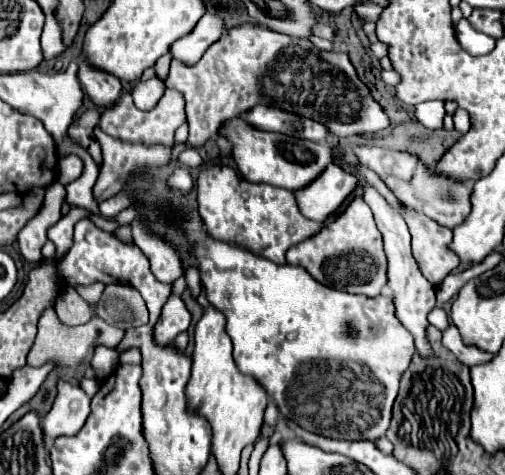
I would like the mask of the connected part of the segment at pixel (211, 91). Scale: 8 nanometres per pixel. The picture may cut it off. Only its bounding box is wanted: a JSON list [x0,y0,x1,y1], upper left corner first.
[164,25,390,147]

